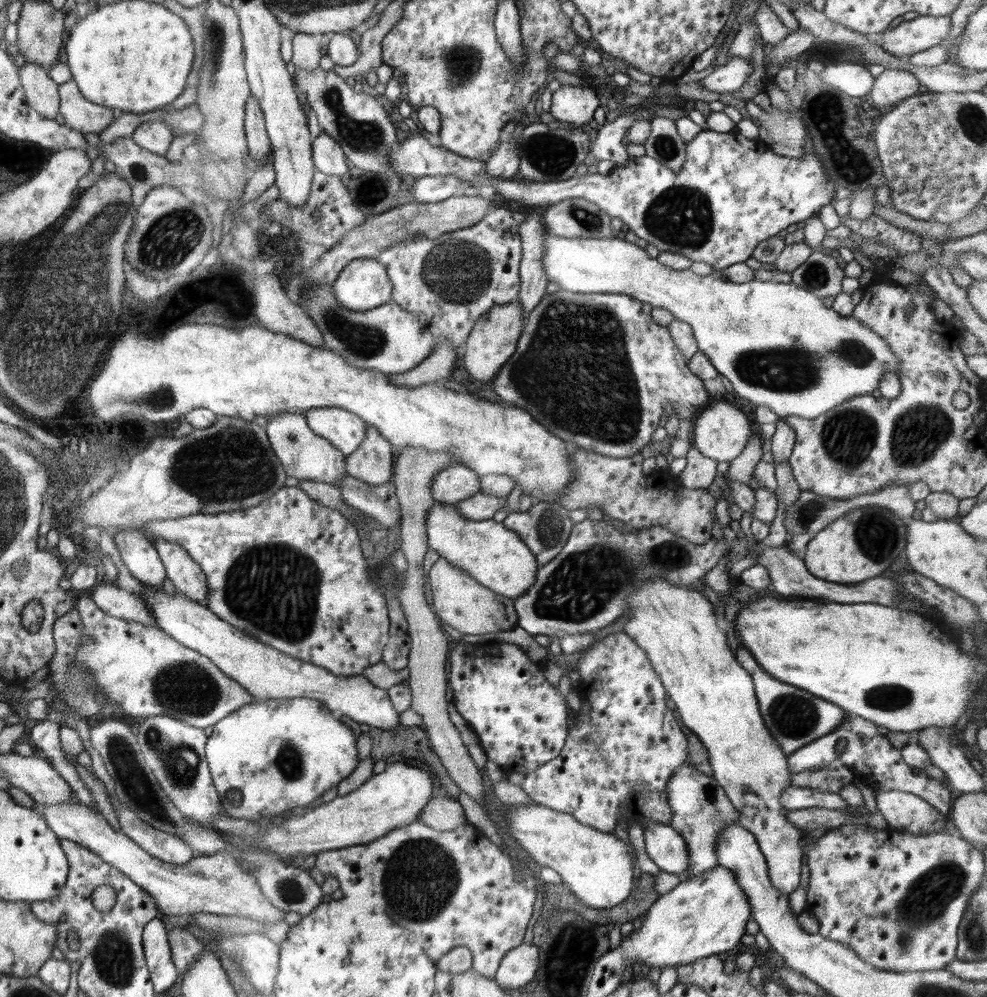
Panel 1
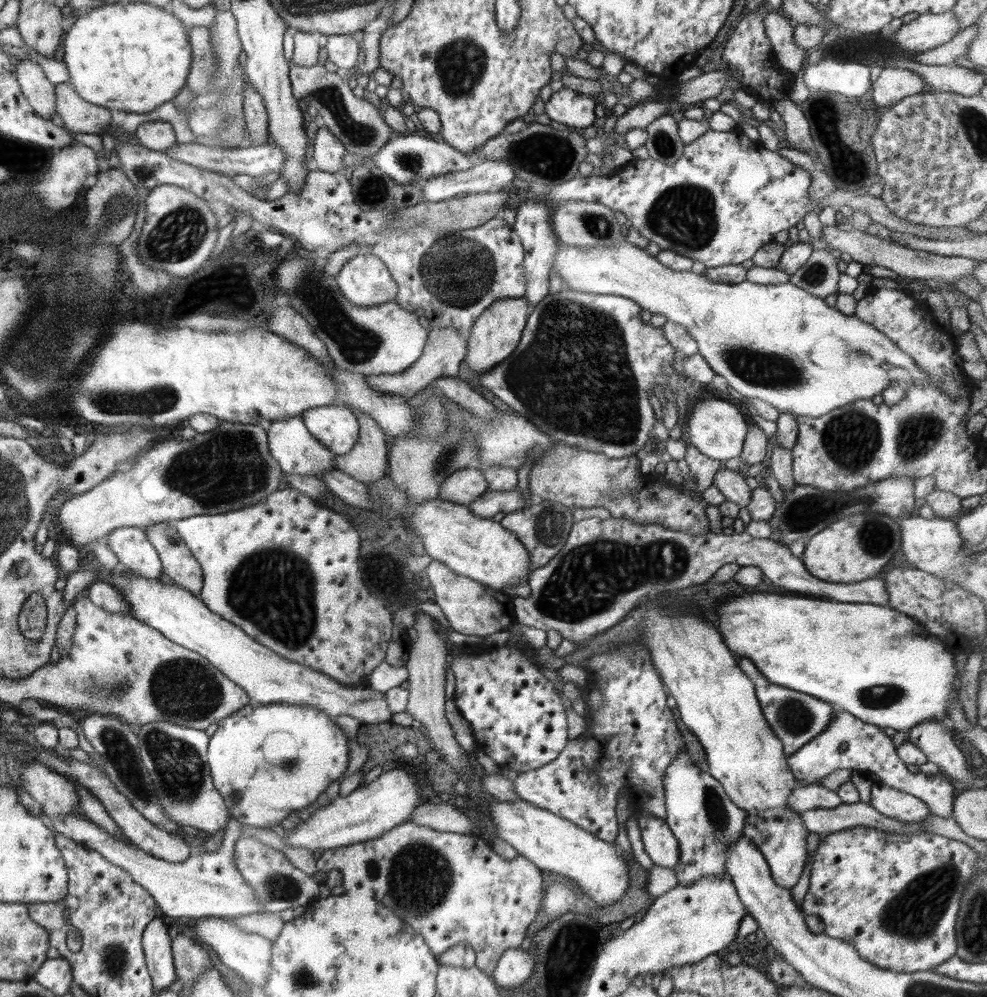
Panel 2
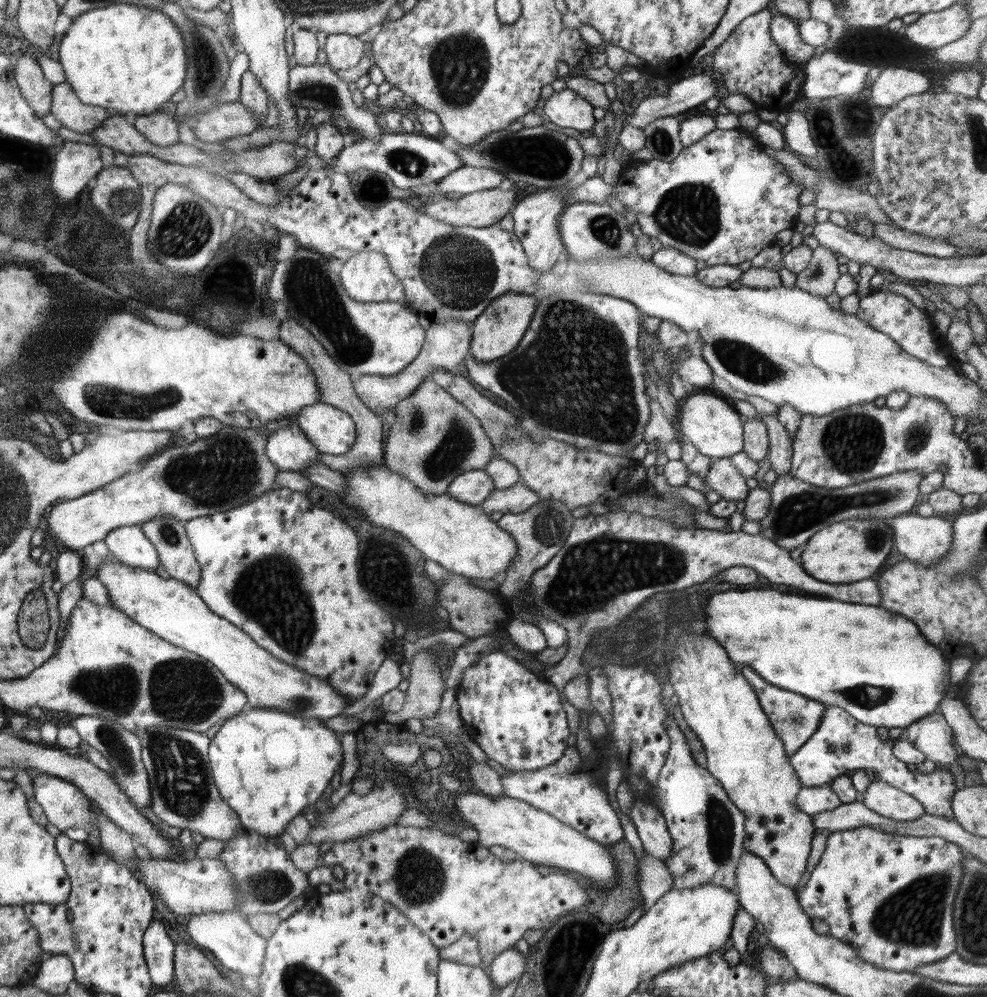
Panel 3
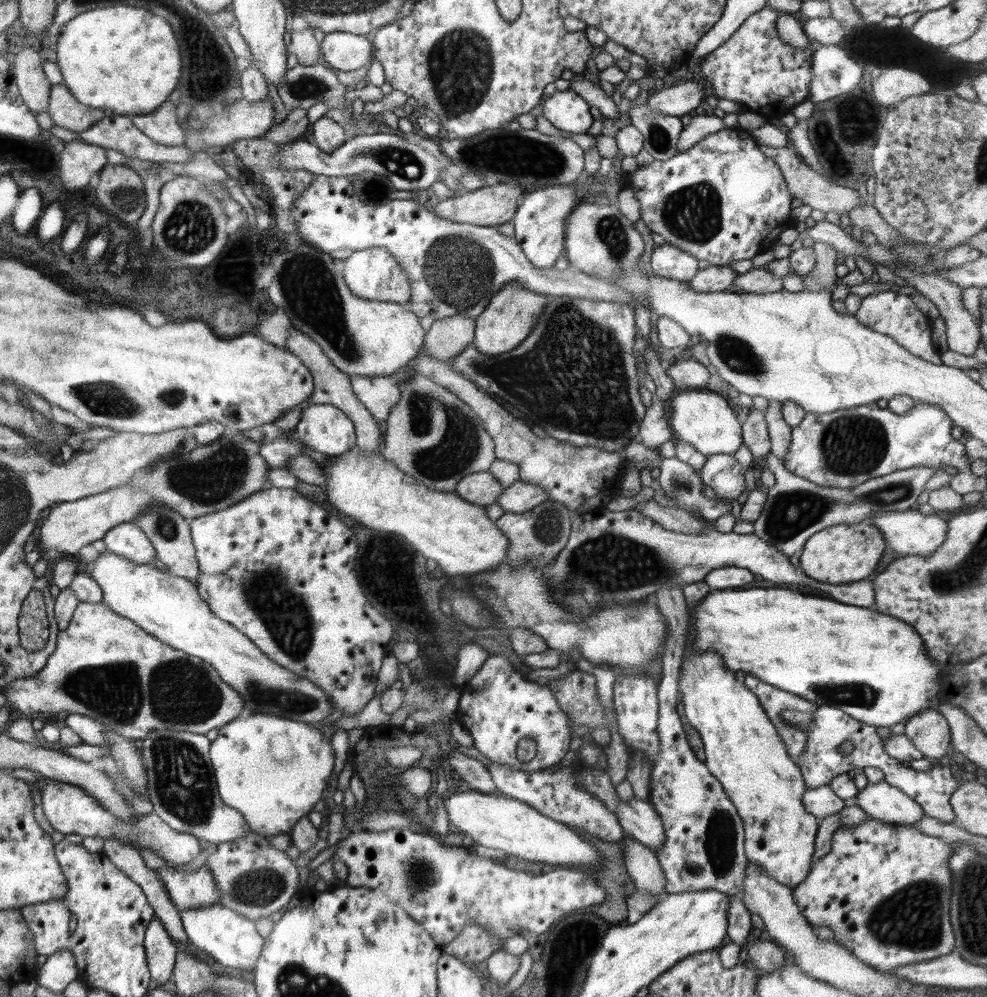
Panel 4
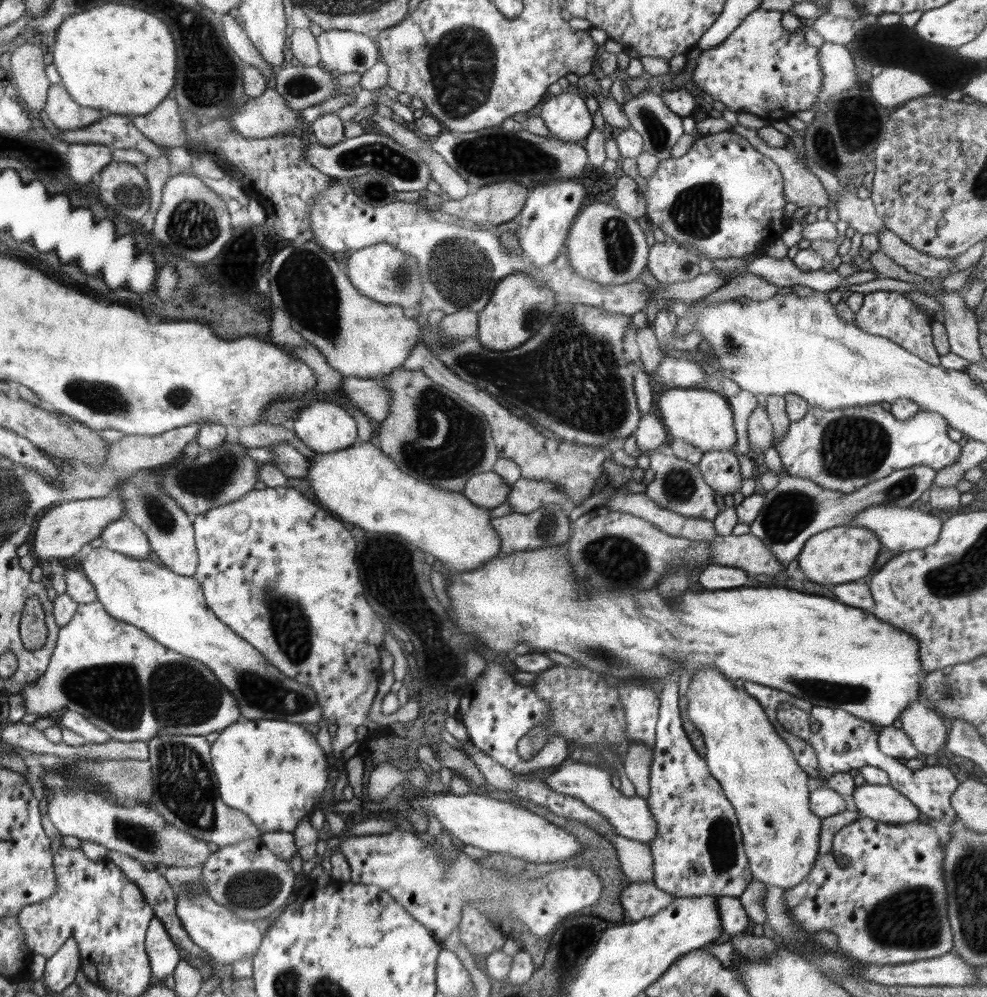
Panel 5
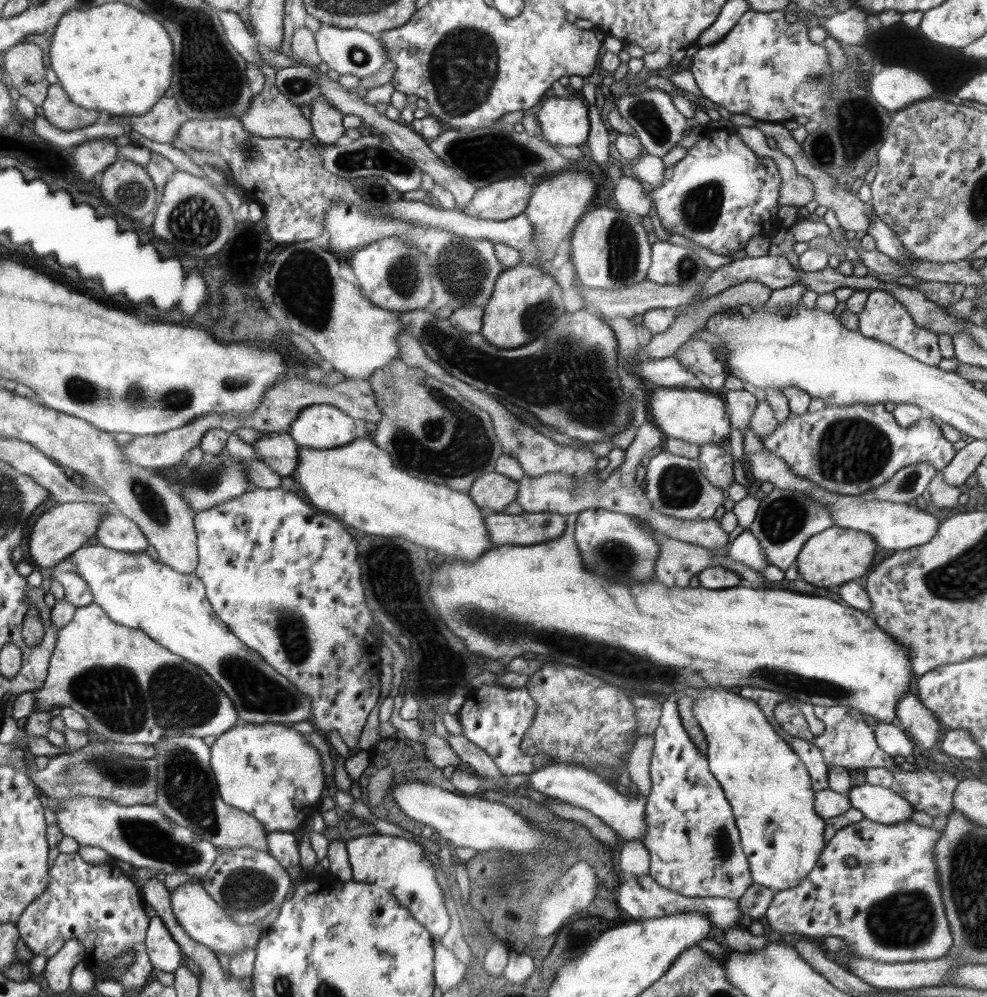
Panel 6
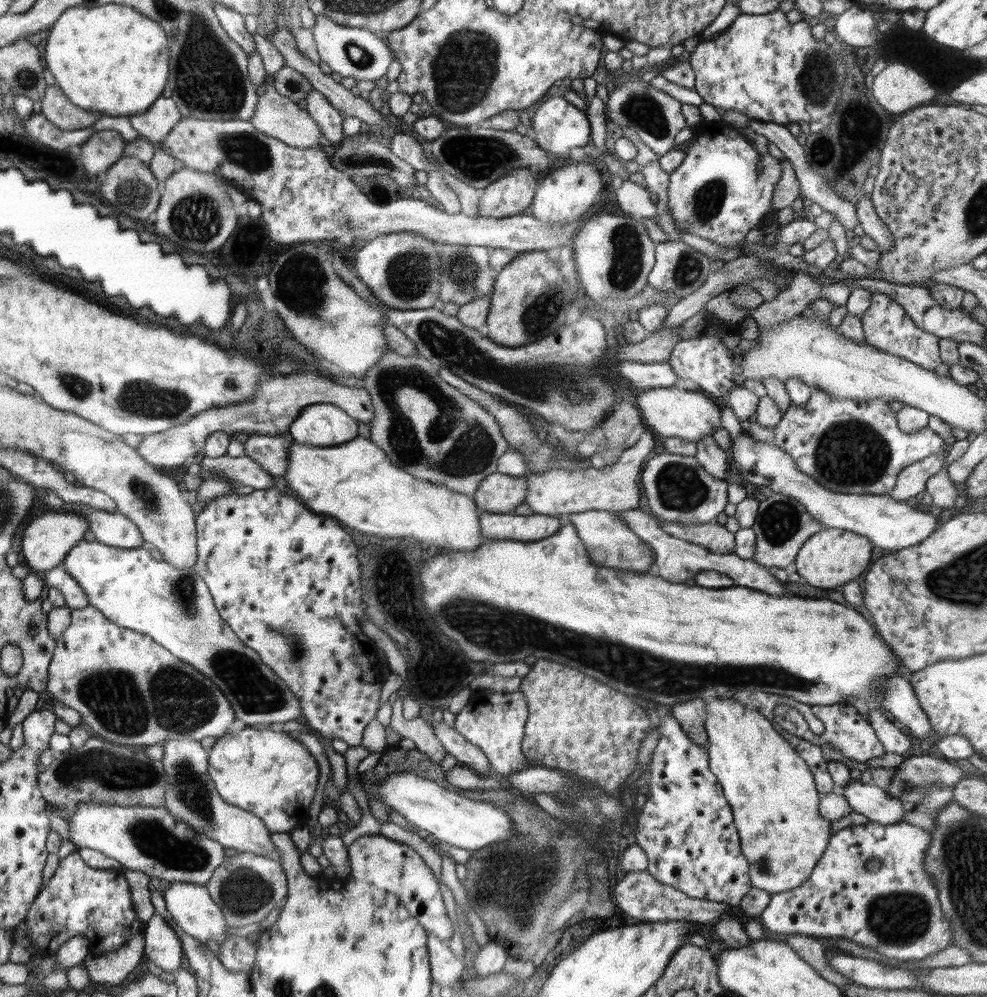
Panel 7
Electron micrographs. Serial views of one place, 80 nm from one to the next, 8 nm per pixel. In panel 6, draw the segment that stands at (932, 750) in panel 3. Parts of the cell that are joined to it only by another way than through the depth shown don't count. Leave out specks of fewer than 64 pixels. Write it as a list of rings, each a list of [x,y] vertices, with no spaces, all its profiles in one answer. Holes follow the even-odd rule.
[[[908,693],[898,701],[895,713],[904,731],[924,752],[934,746],[940,733],[944,733],[937,718],[912,693]]]

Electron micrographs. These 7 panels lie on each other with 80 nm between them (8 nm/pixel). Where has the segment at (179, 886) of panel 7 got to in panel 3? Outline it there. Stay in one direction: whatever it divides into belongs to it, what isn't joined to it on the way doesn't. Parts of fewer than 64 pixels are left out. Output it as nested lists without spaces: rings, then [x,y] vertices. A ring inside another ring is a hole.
[[[220,911],[190,915],[186,932],[190,934],[196,947],[204,951],[210,950],[228,970],[237,972],[242,978],[246,976],[260,978],[267,940],[252,930],[240,912]]]

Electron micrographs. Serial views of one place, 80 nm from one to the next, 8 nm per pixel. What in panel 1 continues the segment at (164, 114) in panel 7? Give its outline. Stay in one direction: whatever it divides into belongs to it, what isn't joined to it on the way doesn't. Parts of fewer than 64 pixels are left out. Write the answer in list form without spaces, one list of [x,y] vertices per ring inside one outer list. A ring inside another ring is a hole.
[[[148,121],[139,125],[132,138],[140,148],[156,154],[156,156],[167,156],[174,134],[164,121]]]

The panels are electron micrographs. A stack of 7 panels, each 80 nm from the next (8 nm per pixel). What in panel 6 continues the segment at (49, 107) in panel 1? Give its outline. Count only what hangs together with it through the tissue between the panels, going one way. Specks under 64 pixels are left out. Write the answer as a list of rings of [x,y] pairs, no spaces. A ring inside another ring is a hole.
[[[24,42],[3,54],[5,74],[12,79],[16,96],[26,96],[35,106],[41,106],[49,88],[42,50],[36,44]]]

